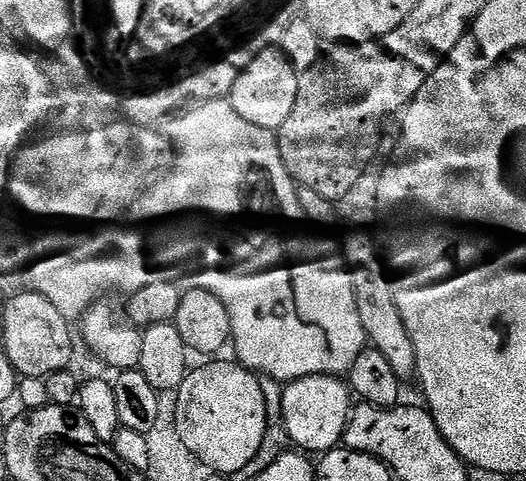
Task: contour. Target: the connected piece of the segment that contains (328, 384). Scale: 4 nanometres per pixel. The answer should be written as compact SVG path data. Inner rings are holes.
M303 377L283 386L282 415L291 444L305 454L323 455L344 440L348 419L352 416L354 397L340 377Z

